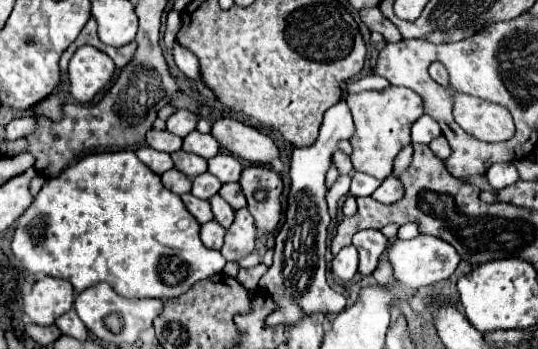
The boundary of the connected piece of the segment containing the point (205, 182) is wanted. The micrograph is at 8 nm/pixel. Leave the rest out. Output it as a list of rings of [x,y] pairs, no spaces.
[[[203,172],[199,176],[193,178],[193,188],[191,188],[191,194],[197,196],[197,198],[203,198],[203,200],[209,200],[211,196],[215,196],[219,192],[223,184],[209,172]]]

